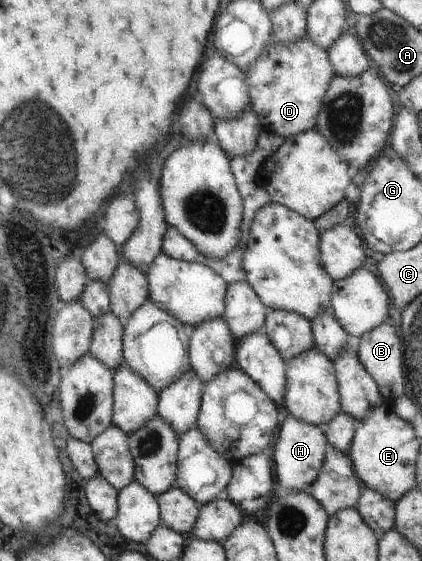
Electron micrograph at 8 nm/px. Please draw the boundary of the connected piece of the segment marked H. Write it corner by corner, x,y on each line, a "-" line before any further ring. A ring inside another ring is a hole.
288,413
286,420
281,420
278,428
277,441
275,441
275,475
281,487
281,491
305,490
318,478
322,470
324,459
326,458
326,445
328,444
326,435
322,427
314,426
295,419

